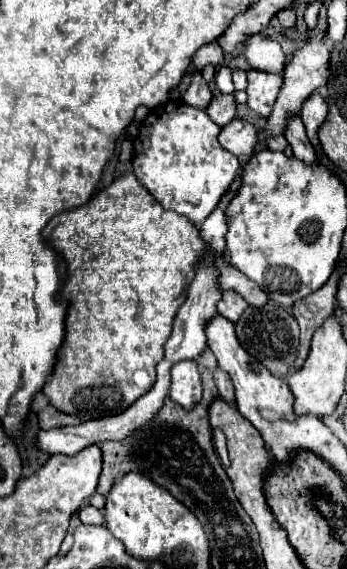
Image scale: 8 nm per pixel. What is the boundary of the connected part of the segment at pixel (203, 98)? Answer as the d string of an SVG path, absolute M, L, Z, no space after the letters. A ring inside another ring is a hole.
M194 73L192 75L192 85L188 87L188 91L182 95L182 101L200 109L200 111L206 111L208 105L210 105L210 99L212 99L212 91L210 91L210 85L202 79L200 73Z

